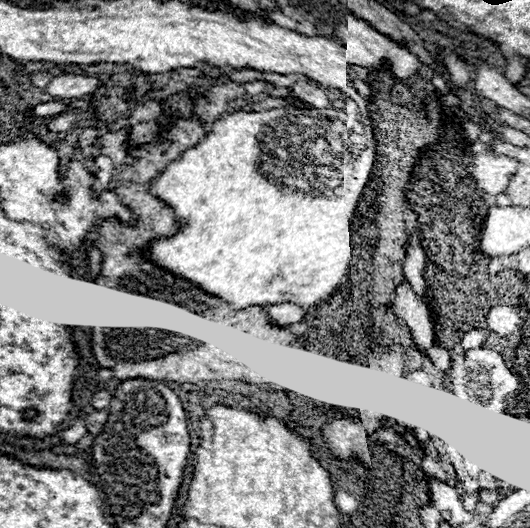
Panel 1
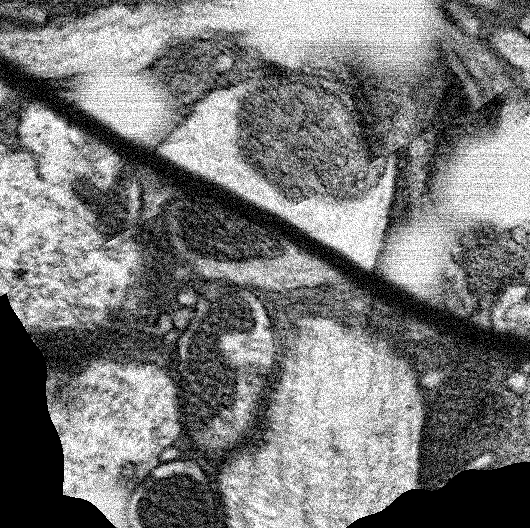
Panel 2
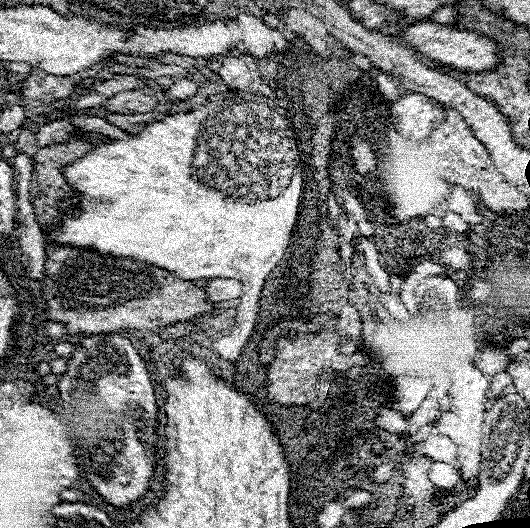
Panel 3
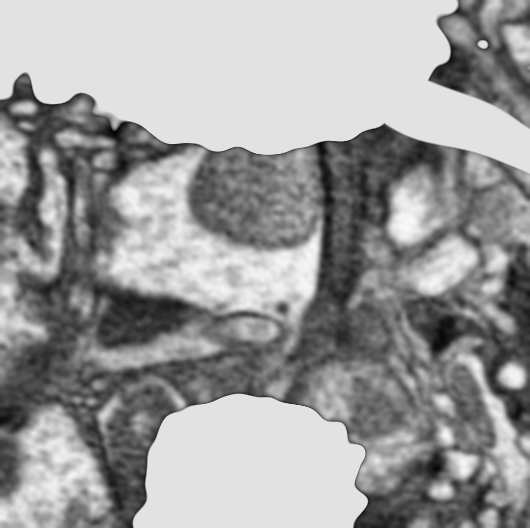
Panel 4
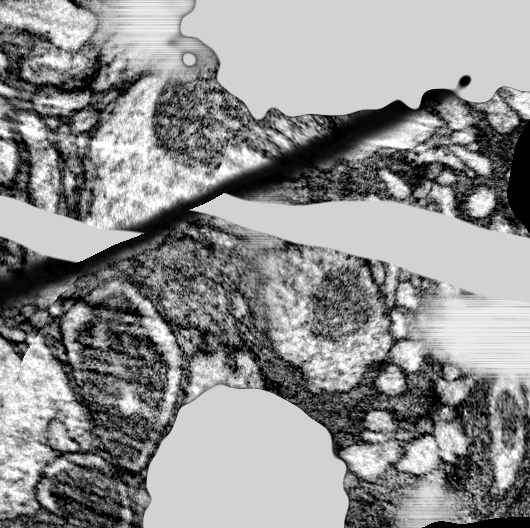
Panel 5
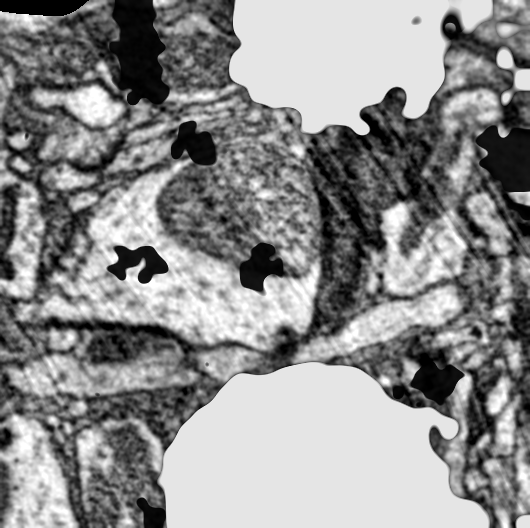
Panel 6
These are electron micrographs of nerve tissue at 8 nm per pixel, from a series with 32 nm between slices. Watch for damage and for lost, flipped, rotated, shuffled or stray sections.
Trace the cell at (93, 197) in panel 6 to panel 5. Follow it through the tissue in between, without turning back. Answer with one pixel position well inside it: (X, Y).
(84, 121)

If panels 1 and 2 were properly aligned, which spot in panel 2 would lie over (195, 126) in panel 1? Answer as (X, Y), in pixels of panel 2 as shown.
(178, 110)

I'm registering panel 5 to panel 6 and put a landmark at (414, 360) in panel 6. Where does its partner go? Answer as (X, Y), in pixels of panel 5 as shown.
(397, 176)

